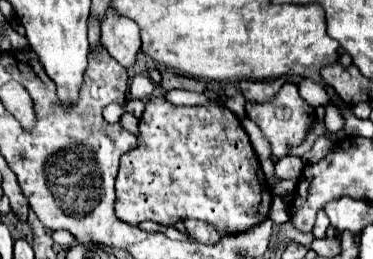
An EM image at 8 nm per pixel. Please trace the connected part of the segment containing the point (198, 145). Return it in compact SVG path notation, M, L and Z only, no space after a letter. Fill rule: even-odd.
M163 96L149 98L139 120L137 146L121 156L115 188L115 212L127 224L153 220L163 226L175 226L177 222L195 218L211 224L221 238L245 234L257 226L257 222L263 222L269 216L273 200L251 140L239 118L229 108L217 102L201 106L175 106Z

